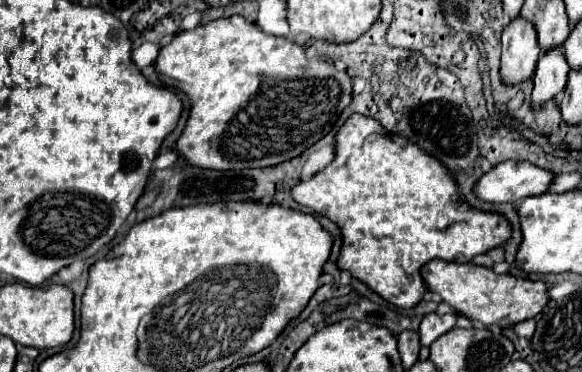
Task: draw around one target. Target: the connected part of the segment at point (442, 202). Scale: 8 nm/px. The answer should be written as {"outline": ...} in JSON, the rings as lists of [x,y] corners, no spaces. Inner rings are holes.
{"outline":[[[353,115],[347,119],[337,133],[337,157],[333,163],[309,181],[297,183],[293,187],[293,199],[339,223],[343,233],[343,247],[337,261],[339,267],[351,271],[355,279],[367,283],[375,293],[401,309],[413,309],[429,291],[421,277],[421,267],[427,261],[443,259],[469,263],[475,255],[487,253],[497,245],[505,245],[513,233],[505,215],[479,211],[465,203],[449,169],[439,165],[435,157],[427,155],[419,145],[405,137],[387,133],[379,121],[365,115]]]}

